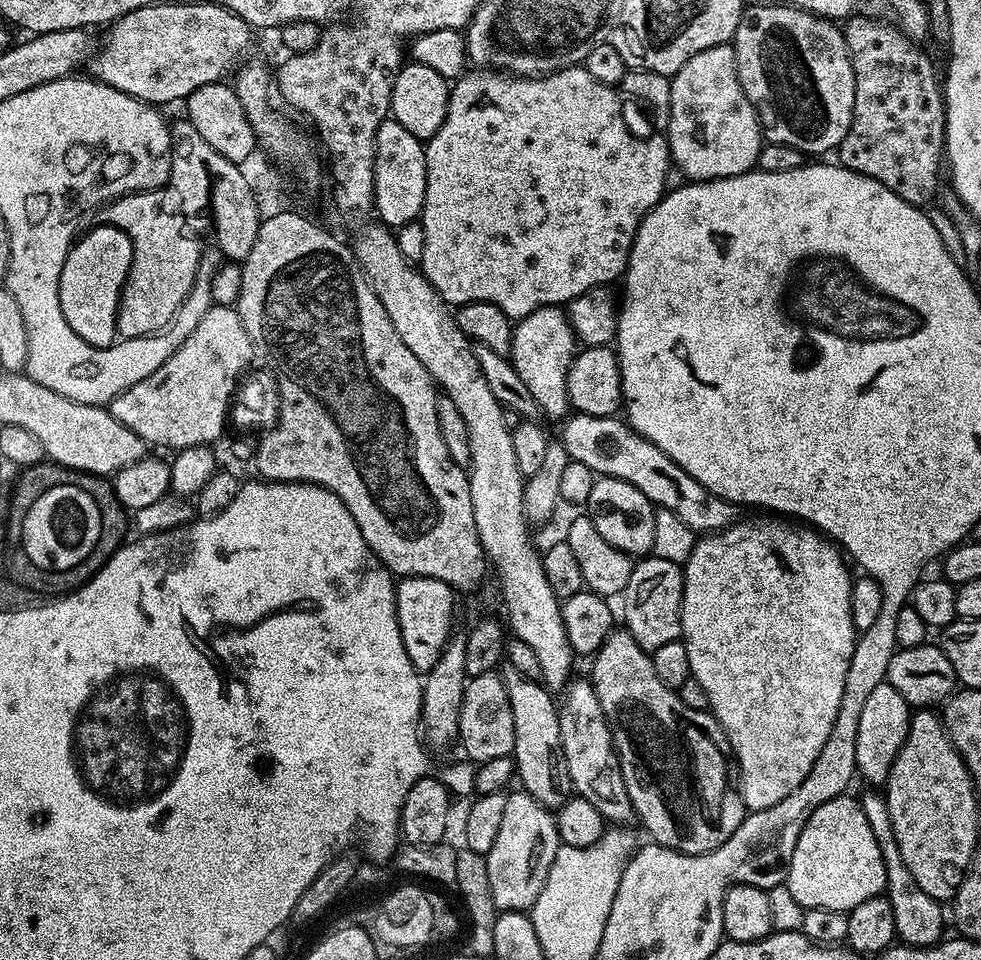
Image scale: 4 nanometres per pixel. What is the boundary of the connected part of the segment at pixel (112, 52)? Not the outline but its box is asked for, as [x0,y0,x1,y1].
[86,2,254,106]

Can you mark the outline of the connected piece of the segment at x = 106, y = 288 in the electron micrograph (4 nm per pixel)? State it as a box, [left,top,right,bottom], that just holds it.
[59,225,133,348]

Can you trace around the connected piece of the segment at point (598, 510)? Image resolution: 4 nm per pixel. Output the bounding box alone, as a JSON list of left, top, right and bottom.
[586,476,656,558]

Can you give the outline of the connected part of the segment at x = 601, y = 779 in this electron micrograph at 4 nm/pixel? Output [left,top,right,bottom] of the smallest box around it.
[558,679,634,826]

